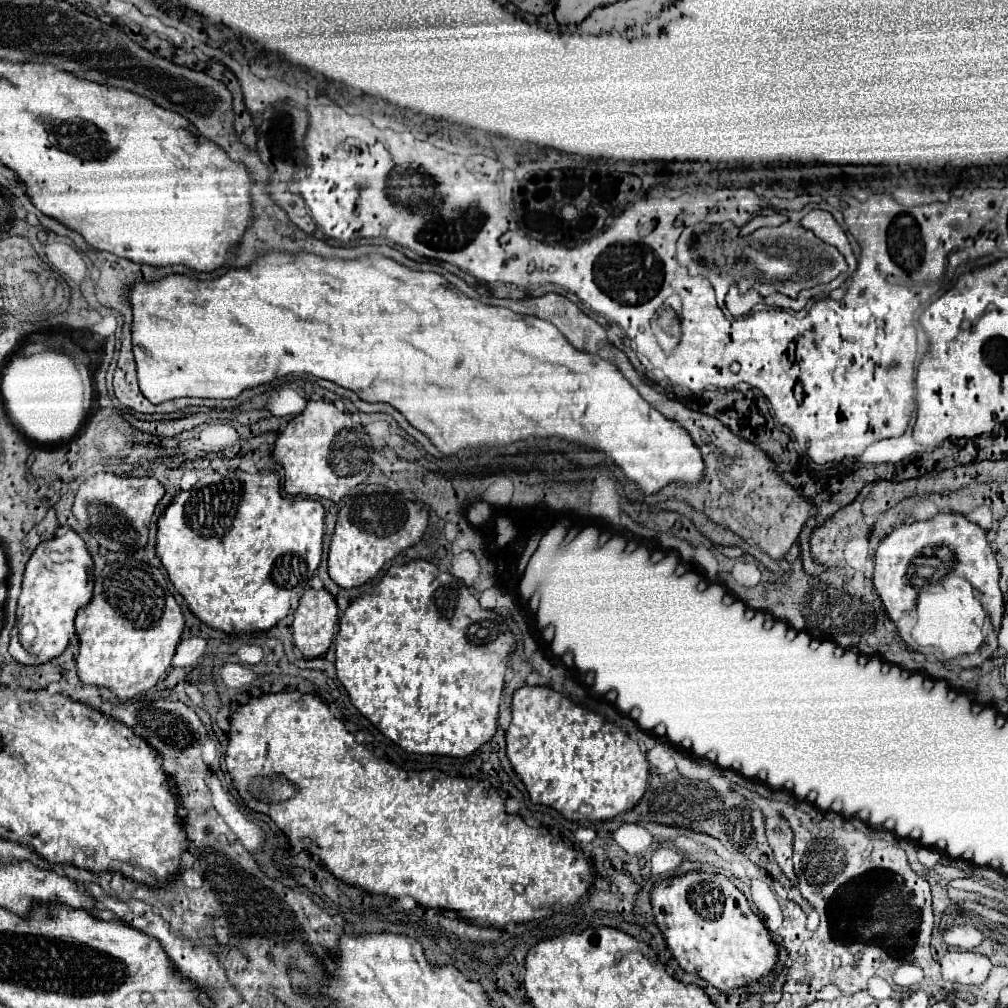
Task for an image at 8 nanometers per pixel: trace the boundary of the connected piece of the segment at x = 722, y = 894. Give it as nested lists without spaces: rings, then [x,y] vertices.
[[[686,872],[682,876],[672,876],[672,880],[664,878],[662,882],[654,884],[650,892],[650,902],[652,902],[656,924],[660,932],[664,934],[664,940],[672,956],[680,964],[680,968],[686,972],[698,974],[700,978],[704,978],[710,986],[718,988],[720,992],[728,992],[752,980],[760,980],[774,968],[778,960],[778,950],[768,928],[750,910],[746,896],[722,874]]]

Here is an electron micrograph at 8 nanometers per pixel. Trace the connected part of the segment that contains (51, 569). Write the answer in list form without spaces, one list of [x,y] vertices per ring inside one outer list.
[[[68,532],[62,538],[40,542],[32,558],[26,564],[22,594],[18,598],[16,626],[12,628],[10,654],[28,666],[44,664],[60,656],[70,636],[74,634],[74,618],[82,604],[90,602],[94,574],[92,558],[84,546],[84,540],[76,532]]]

